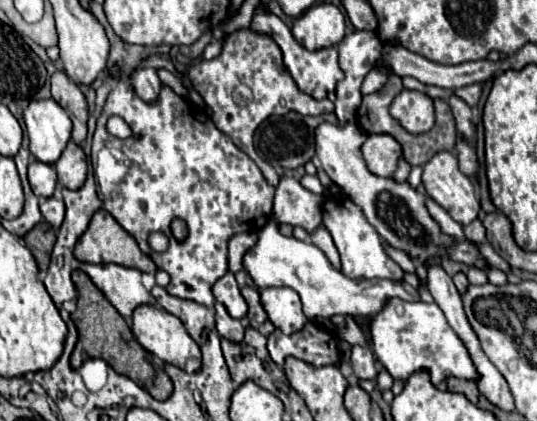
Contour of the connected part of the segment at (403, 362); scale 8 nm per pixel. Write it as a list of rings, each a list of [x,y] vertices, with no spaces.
[[[398,297],[388,299],[382,311],[370,319],[368,327],[374,355],[392,375],[392,379],[406,381],[416,371],[428,371],[434,385],[448,377],[478,381],[478,371],[474,369],[474,361],[470,361],[464,341],[448,325],[436,303],[402,301]]]

